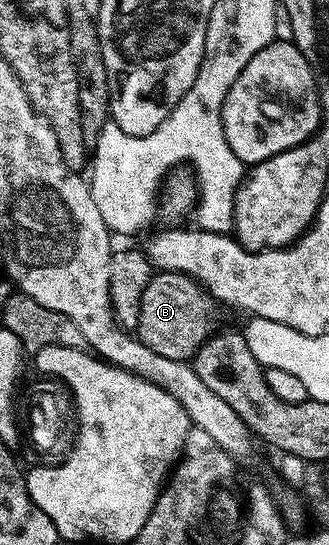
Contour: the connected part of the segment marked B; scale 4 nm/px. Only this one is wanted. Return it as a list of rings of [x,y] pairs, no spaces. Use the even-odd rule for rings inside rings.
[[[159,271],[152,274],[149,285],[145,285],[139,310],[137,337],[153,353],[169,357],[173,361],[191,361],[199,351],[199,346],[213,334],[211,318],[217,304],[194,279],[181,273]]]

